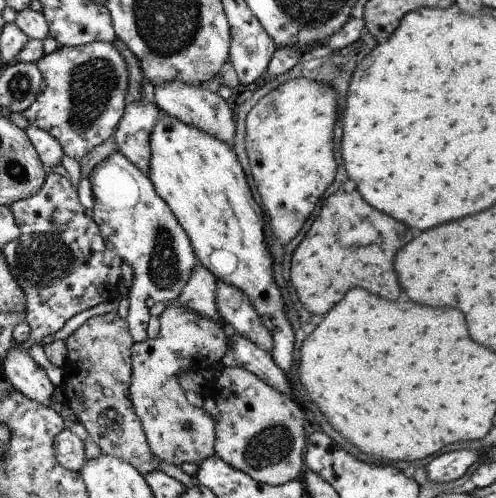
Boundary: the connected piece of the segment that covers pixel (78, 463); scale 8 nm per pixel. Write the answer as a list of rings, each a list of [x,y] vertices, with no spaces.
[[[68,427],[54,440],[54,456],[60,466],[72,472],[82,471],[87,464],[86,445]]]

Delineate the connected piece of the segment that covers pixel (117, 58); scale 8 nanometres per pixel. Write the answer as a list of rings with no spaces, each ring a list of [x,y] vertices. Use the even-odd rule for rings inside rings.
[[[94,41],[75,47],[58,46],[53,52],[43,54],[36,66],[41,72],[42,88],[36,94],[36,102],[21,112],[30,126],[51,133],[63,145],[66,156],[81,160],[102,142],[106,142],[118,127],[126,110],[126,88],[128,88],[128,66],[116,46],[108,41]]]

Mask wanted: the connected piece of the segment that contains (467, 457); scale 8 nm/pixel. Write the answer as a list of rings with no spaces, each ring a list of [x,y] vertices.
[[[462,448],[462,450],[452,450],[444,454],[439,454],[434,460],[428,463],[426,467],[426,474],[432,482],[452,482],[462,478],[468,468],[472,464],[476,464],[478,460],[478,452],[470,450],[470,448]]]

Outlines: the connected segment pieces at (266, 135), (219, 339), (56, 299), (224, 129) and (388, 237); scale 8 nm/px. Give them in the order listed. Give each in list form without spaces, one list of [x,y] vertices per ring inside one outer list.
[[[302,78],[291,80],[275,88],[270,94],[259,99],[250,114],[246,117],[247,154],[252,180],[256,182],[256,190],[260,194],[260,202],[264,204],[264,212],[268,214],[272,234],[280,242],[290,242],[306,224],[308,216],[314,212],[318,204],[318,196],[332,184],[336,176],[336,160],[334,160],[334,122],[336,122],[336,88],[332,84],[320,84],[320,80]]]
[[[177,302],[167,304],[158,315],[158,338],[135,342],[131,358],[130,400],[146,430],[148,444],[156,458],[181,467],[184,462],[200,464],[215,455],[218,421],[204,408],[192,406],[178,382],[178,372],[192,368],[199,372],[220,363],[228,352],[228,335],[224,327],[202,318]]]
[[[49,171],[38,194],[31,199],[20,199],[10,208],[19,225],[20,236],[2,249],[12,276],[27,294],[24,322],[30,327],[30,338],[20,344],[36,364],[44,367],[49,380],[59,388],[66,380],[68,370],[52,364],[41,342],[44,337],[62,330],[72,316],[119,297],[121,256],[106,246],[98,224],[88,218],[82,208],[76,188],[58,173]]]
[[[168,82],[160,84],[154,88],[154,102],[162,110],[162,113],[168,113],[170,116],[184,121],[184,124],[191,124],[200,128],[202,132],[207,132],[210,136],[215,136],[218,140],[223,140],[226,144],[232,144],[234,148],[235,122],[234,111],[216,92],[210,92],[204,85],[187,85],[180,82]]]
[[[342,188],[326,198],[318,218],[310,226],[306,238],[302,240],[302,244],[296,248],[292,256],[292,270],[290,270],[292,284],[296,288],[300,302],[312,315],[327,314],[348,291],[351,291],[350,288],[356,288],[356,286],[368,288],[368,292],[376,292],[376,296],[384,296],[386,300],[398,300],[400,296],[400,286],[398,286],[398,278],[392,262],[394,262],[394,254],[404,244],[408,244],[414,238],[414,234],[402,222],[368,206],[362,198],[358,190],[354,189],[354,192],[348,193]]]

